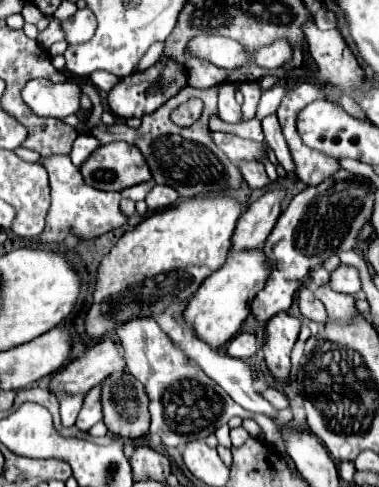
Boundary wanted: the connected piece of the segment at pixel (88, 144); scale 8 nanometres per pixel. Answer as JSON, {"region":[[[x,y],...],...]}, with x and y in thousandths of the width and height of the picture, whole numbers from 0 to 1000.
{"region":[[[208,277],[193,294],[193,310],[187,310],[187,331],[193,339],[219,339],[235,318],[261,302],[261,290],[245,277]]]}

